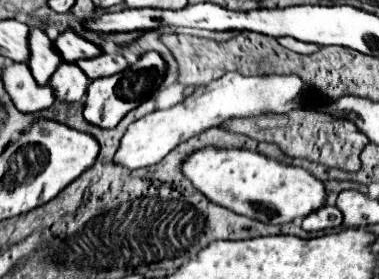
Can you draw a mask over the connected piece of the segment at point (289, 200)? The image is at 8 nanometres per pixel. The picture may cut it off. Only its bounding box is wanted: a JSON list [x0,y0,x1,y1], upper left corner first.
[180,147,326,225]

